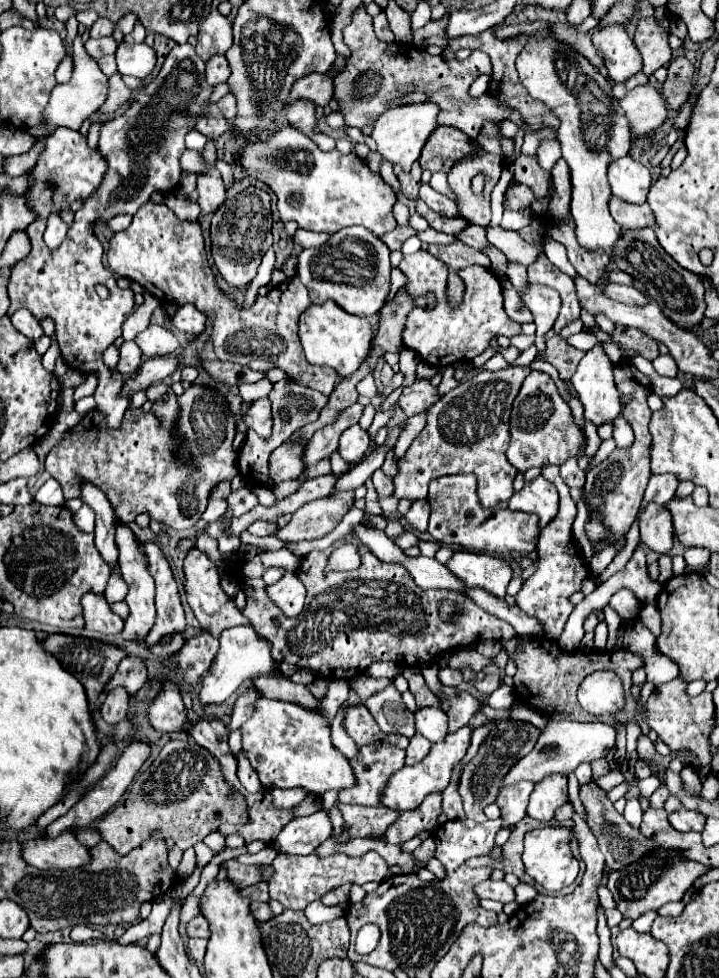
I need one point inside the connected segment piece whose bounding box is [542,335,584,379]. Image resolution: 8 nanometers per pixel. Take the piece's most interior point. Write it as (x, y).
(564, 357)

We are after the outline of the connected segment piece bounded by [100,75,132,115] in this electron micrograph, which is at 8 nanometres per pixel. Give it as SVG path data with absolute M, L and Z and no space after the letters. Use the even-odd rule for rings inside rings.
M112 75L112 77L110 77L110 91L108 91L108 99L106 99L104 107L100 107L100 113L114 115L116 109L118 109L120 105L124 105L130 97L132 97L132 91L124 85L122 77L120 77L120 75Z

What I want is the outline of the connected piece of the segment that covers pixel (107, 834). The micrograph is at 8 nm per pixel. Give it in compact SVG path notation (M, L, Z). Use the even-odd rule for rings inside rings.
M192 739L168 741L154 763L132 783L124 805L108 811L96 827L102 831L102 839L120 855L126 855L146 839L174 839L184 851L224 823L248 823L246 809L244 795L232 791L218 759L210 751L202 749Z

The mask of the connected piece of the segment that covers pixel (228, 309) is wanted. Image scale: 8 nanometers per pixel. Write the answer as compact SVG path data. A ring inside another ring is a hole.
M164 203L142 205L130 227L114 233L108 263L116 275L140 283L160 301L196 305L212 323L212 345L220 361L248 365L252 359L264 359L282 369L286 377L296 383L308 385L324 395L332 393L338 373L332 367L310 365L298 341L298 317L310 305L310 297L296 275L270 289L268 295L258 295L252 307L238 307L238 303L216 285L216 277L206 259L200 225L196 221L180 221Z

